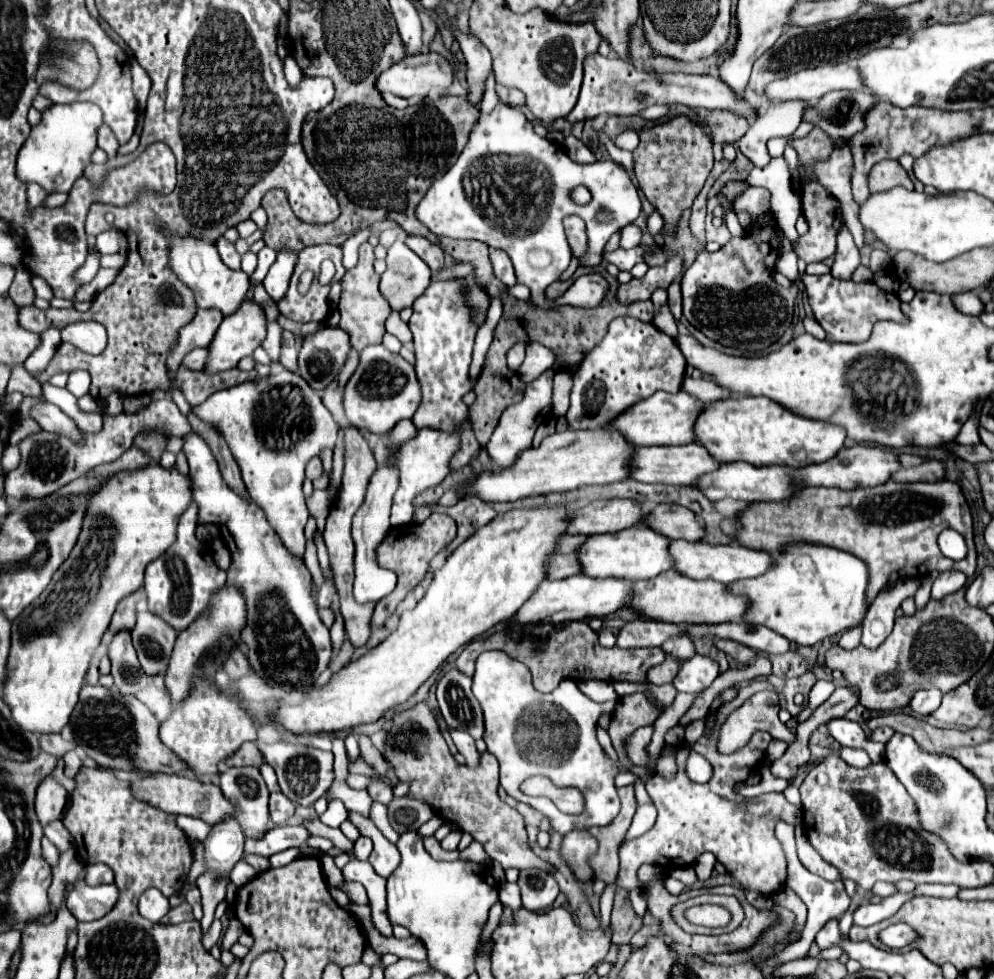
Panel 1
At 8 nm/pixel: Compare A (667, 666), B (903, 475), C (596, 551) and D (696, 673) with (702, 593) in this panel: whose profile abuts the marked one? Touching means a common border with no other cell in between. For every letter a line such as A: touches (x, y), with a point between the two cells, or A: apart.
A: apart
B: apart
C: touches (653, 577)
D: apart

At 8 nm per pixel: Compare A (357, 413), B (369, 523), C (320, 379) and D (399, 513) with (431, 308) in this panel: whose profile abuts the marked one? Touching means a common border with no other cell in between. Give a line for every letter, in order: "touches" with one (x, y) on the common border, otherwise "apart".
A: touches (420, 390)
B: touches (414, 424)
C: apart
D: touches (456, 451)

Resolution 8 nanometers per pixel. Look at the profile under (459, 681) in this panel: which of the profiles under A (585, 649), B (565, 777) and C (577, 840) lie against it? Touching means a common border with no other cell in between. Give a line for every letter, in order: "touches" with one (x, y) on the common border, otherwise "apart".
A: touches (461, 671)
B: touches (480, 707)
C: apart

